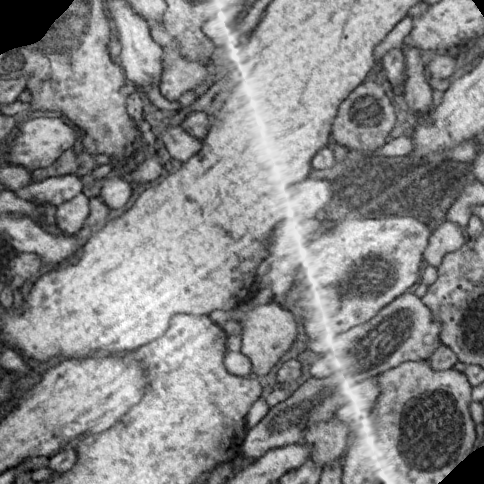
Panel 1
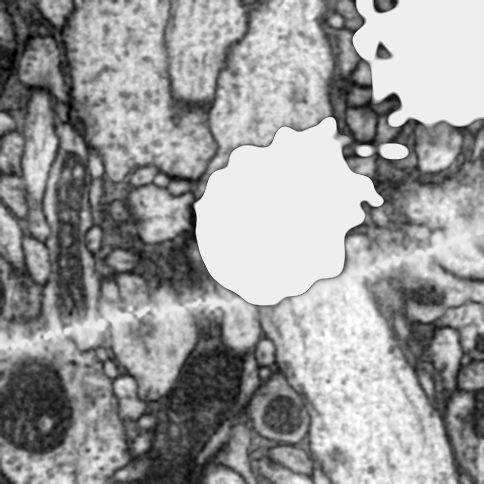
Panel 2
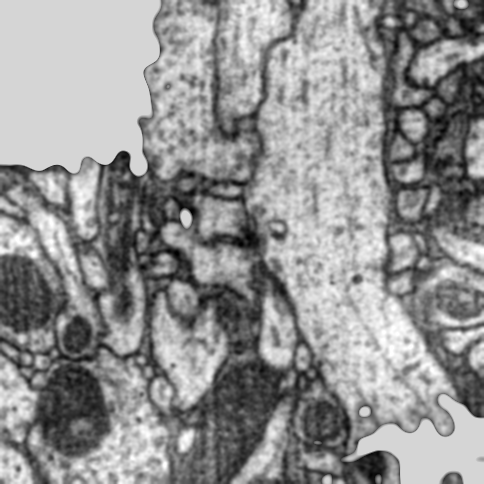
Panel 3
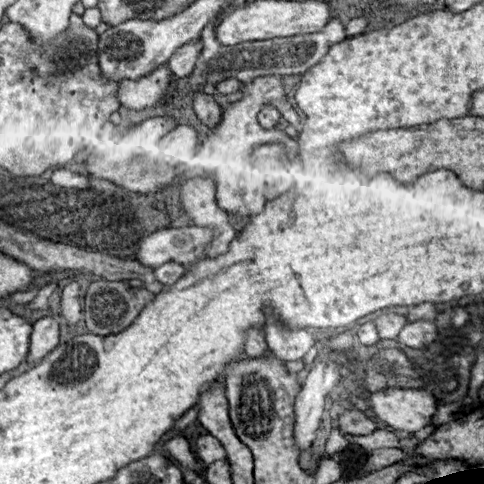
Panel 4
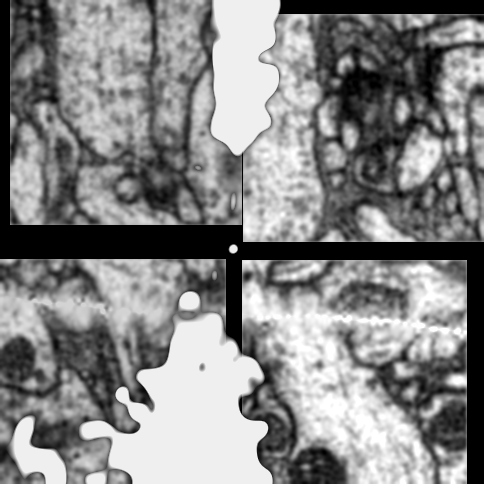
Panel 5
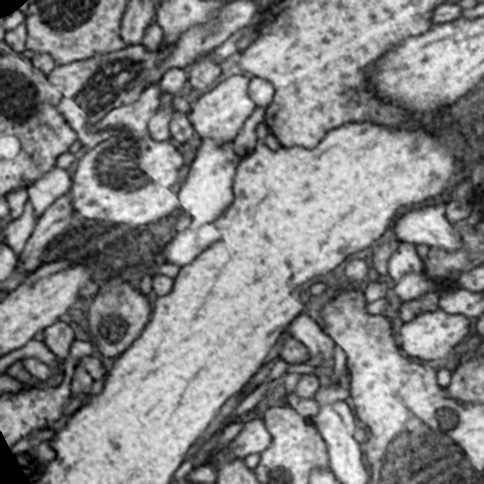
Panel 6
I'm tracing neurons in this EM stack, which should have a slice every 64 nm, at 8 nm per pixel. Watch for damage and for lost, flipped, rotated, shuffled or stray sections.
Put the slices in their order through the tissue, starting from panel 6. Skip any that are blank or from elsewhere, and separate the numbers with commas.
6, 1, 2, 3, 4, 5

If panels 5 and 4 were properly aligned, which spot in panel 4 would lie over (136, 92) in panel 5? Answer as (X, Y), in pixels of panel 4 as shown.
(368, 116)

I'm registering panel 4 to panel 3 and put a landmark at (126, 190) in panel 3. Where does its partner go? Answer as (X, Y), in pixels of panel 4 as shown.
(275, 63)

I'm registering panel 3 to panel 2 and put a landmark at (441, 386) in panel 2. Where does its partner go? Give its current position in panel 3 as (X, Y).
(477, 391)

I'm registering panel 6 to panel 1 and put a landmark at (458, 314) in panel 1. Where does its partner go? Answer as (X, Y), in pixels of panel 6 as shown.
(46, 118)

